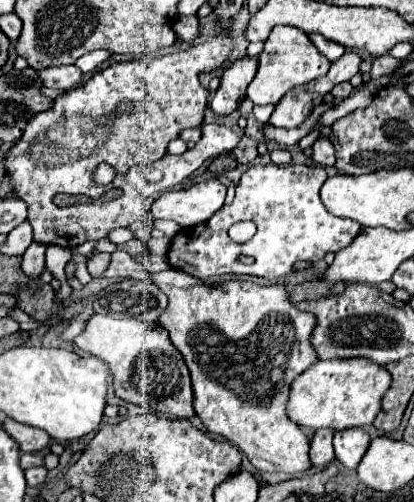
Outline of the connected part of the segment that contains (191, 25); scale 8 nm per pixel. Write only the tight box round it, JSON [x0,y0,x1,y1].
[173,17,199,39]

